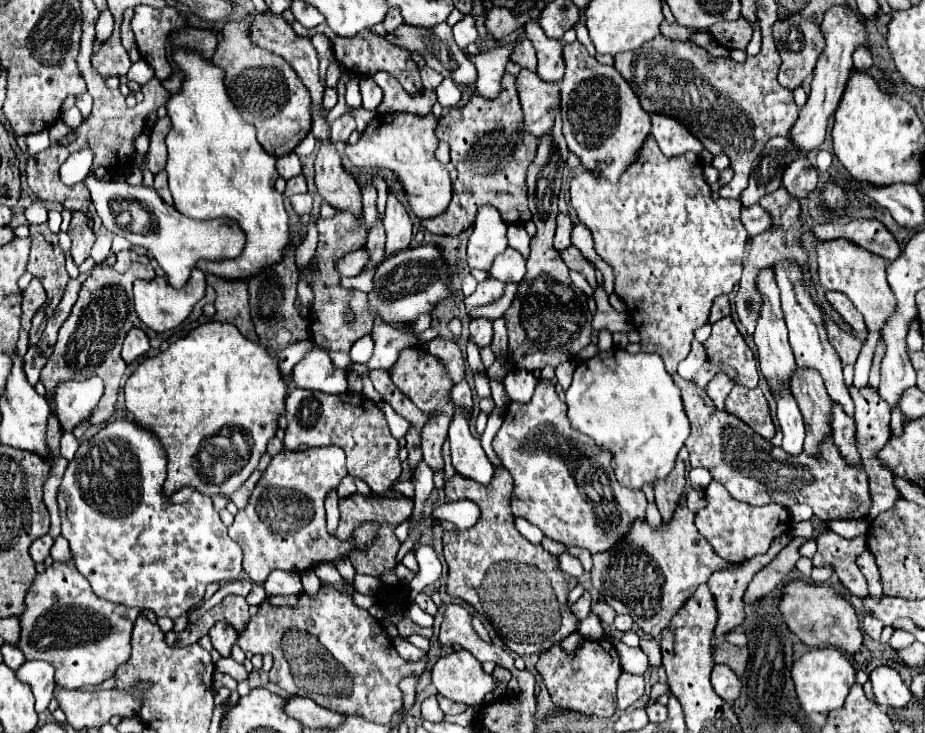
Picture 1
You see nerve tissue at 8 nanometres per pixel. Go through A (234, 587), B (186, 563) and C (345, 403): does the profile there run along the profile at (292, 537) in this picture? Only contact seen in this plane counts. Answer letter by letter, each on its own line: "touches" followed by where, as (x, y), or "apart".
A: touches (248, 578)
B: touches (239, 547)
C: touches (323, 446)

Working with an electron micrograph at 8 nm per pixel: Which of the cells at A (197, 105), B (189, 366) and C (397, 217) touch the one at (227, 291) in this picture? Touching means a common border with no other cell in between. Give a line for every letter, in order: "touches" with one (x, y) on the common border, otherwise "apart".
A: touches (224, 277)
B: touches (237, 329)
C: apart

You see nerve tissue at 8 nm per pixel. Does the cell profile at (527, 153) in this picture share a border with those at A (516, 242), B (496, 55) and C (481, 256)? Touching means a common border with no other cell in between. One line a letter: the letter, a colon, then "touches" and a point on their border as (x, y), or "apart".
A: touches (517, 223)
B: touches (496, 95)
C: touches (496, 208)

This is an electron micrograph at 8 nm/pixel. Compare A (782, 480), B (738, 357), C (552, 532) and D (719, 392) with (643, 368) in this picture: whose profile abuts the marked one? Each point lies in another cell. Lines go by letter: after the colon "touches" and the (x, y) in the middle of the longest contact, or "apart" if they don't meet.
A: touches (683, 408)
B: apart
C: touches (598, 446)
D: apart

